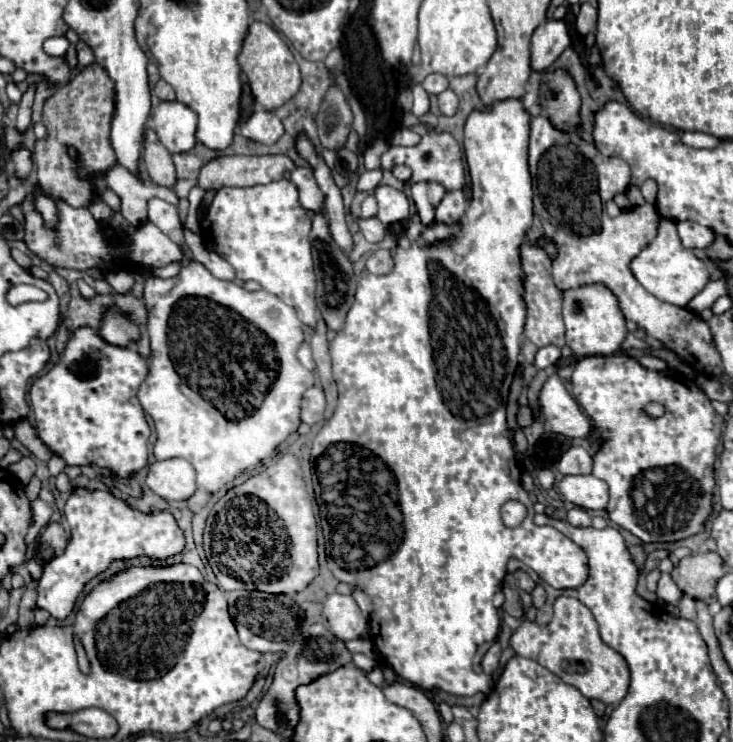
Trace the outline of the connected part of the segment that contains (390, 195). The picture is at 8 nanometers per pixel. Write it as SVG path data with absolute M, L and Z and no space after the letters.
M377 186L375 198L379 202L379 214L377 218L387 226L399 220L405 220L409 216L409 198L391 186Z

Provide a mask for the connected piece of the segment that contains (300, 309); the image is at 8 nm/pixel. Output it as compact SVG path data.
M287 178L251 188L219 188L205 216L211 250L231 262L237 278L259 282L263 290L293 306L299 320L311 328L317 324L315 274L309 244L313 216L313 212L301 206L297 188Z

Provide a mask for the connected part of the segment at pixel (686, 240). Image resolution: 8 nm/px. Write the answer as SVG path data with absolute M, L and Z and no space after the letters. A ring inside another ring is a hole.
M677 222L677 232L685 248L707 248L715 240L715 232L697 222Z

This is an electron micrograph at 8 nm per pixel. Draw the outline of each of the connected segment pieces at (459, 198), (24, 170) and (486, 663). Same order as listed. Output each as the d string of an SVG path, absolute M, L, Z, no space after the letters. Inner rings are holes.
M451 190L445 194L441 204L437 206L435 220L441 224L447 224L447 226L453 226L453 224L461 222L465 210L467 210L467 198L465 198L463 190Z
M25 148L13 152L13 156L11 156L15 174L17 174L19 178L27 178L27 174L29 174L29 170L31 170L31 158L29 158L29 156L31 156L31 154L29 154L29 150L25 150Z
M493 642L491 648L487 650L483 662L481 662L482 670L485 674L493 674L499 666L499 656L501 656L501 644Z

